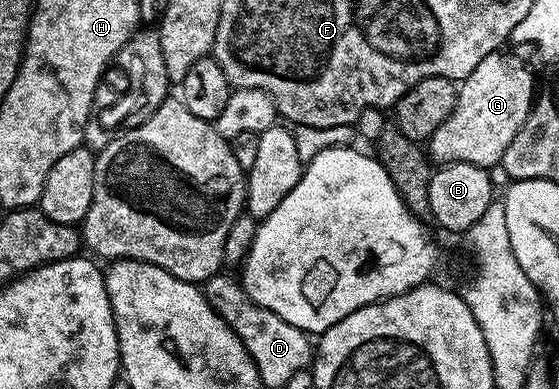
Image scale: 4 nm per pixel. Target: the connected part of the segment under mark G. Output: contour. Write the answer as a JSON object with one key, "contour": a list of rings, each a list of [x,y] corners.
{"contour":[[[504,53],[486,56],[486,60],[459,83],[454,112],[426,142],[433,163],[465,162],[485,168],[503,163],[506,148],[510,148],[514,136],[524,127],[538,90],[537,79],[532,79],[531,72]]]}

